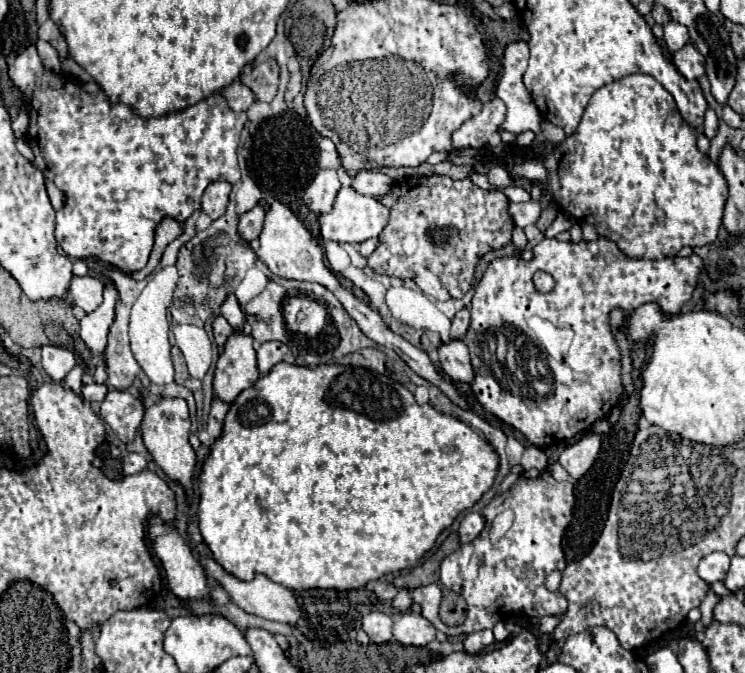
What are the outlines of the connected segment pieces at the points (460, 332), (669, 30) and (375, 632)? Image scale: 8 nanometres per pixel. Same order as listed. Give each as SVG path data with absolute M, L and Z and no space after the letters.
M464 308L464 310L460 310L460 312L454 316L452 328L450 328L450 336L452 336L454 340L464 338L464 336L466 336L466 330L468 330L468 324L470 324L470 312Z
M674 20L664 24L664 42L670 52L680 50L688 40L690 40L690 36L688 36L686 26L682 26L680 22L674 22Z
M372 611L362 618L362 628L372 642L384 644L392 640L392 616L384 612Z

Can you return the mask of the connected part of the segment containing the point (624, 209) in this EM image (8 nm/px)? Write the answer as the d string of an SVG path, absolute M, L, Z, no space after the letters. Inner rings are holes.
M646 74L624 76L592 96L576 136L568 136L558 146L546 144L548 152L542 160L548 168L550 184L542 188L552 192L566 216L576 222L594 224L598 234L616 242L626 256L648 260L676 256L684 246L706 246L718 238L728 196L720 168L698 152L696 138L698 130L682 120L672 94L660 82ZM552 148L558 154L556 162L552 162Z

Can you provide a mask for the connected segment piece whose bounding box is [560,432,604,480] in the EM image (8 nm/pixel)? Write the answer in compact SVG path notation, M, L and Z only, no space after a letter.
M590 432L588 436L584 436L582 440L578 440L576 444L568 446L562 454L560 454L560 464L568 470L570 476L574 476L576 480L580 476L586 474L586 470L594 464L600 446L602 446L602 434L600 432Z

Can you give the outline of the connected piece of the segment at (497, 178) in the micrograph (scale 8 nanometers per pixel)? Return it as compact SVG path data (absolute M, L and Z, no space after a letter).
M500 165L493 166L489 170L487 178L489 182L494 184L494 186L500 186L500 188L504 188L504 186L510 186L510 184L512 184L510 174Z

